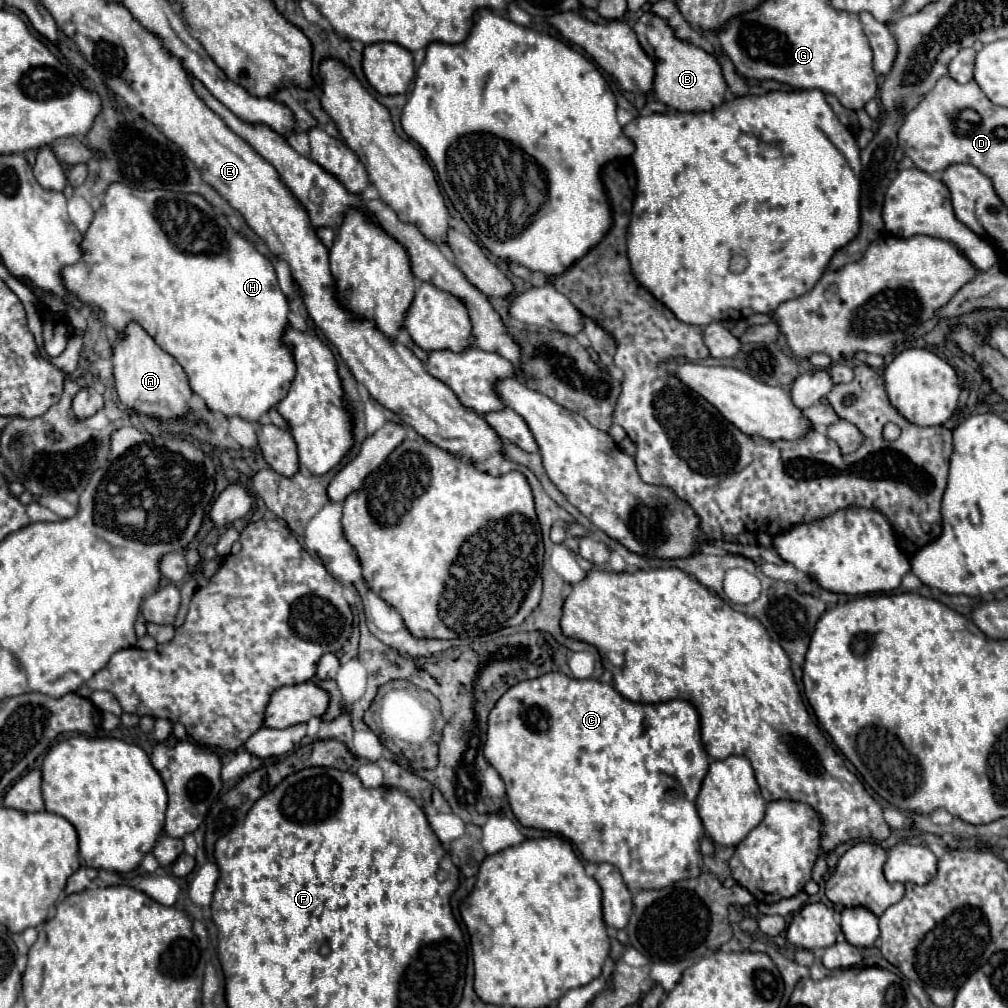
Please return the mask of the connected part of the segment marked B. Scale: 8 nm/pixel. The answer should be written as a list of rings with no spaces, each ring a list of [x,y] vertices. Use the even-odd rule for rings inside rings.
[[[643,13],[635,23],[641,49],[655,61],[655,79],[651,97],[677,111],[711,111],[725,101],[725,79],[719,63],[701,47],[679,39],[667,19],[655,13]]]

